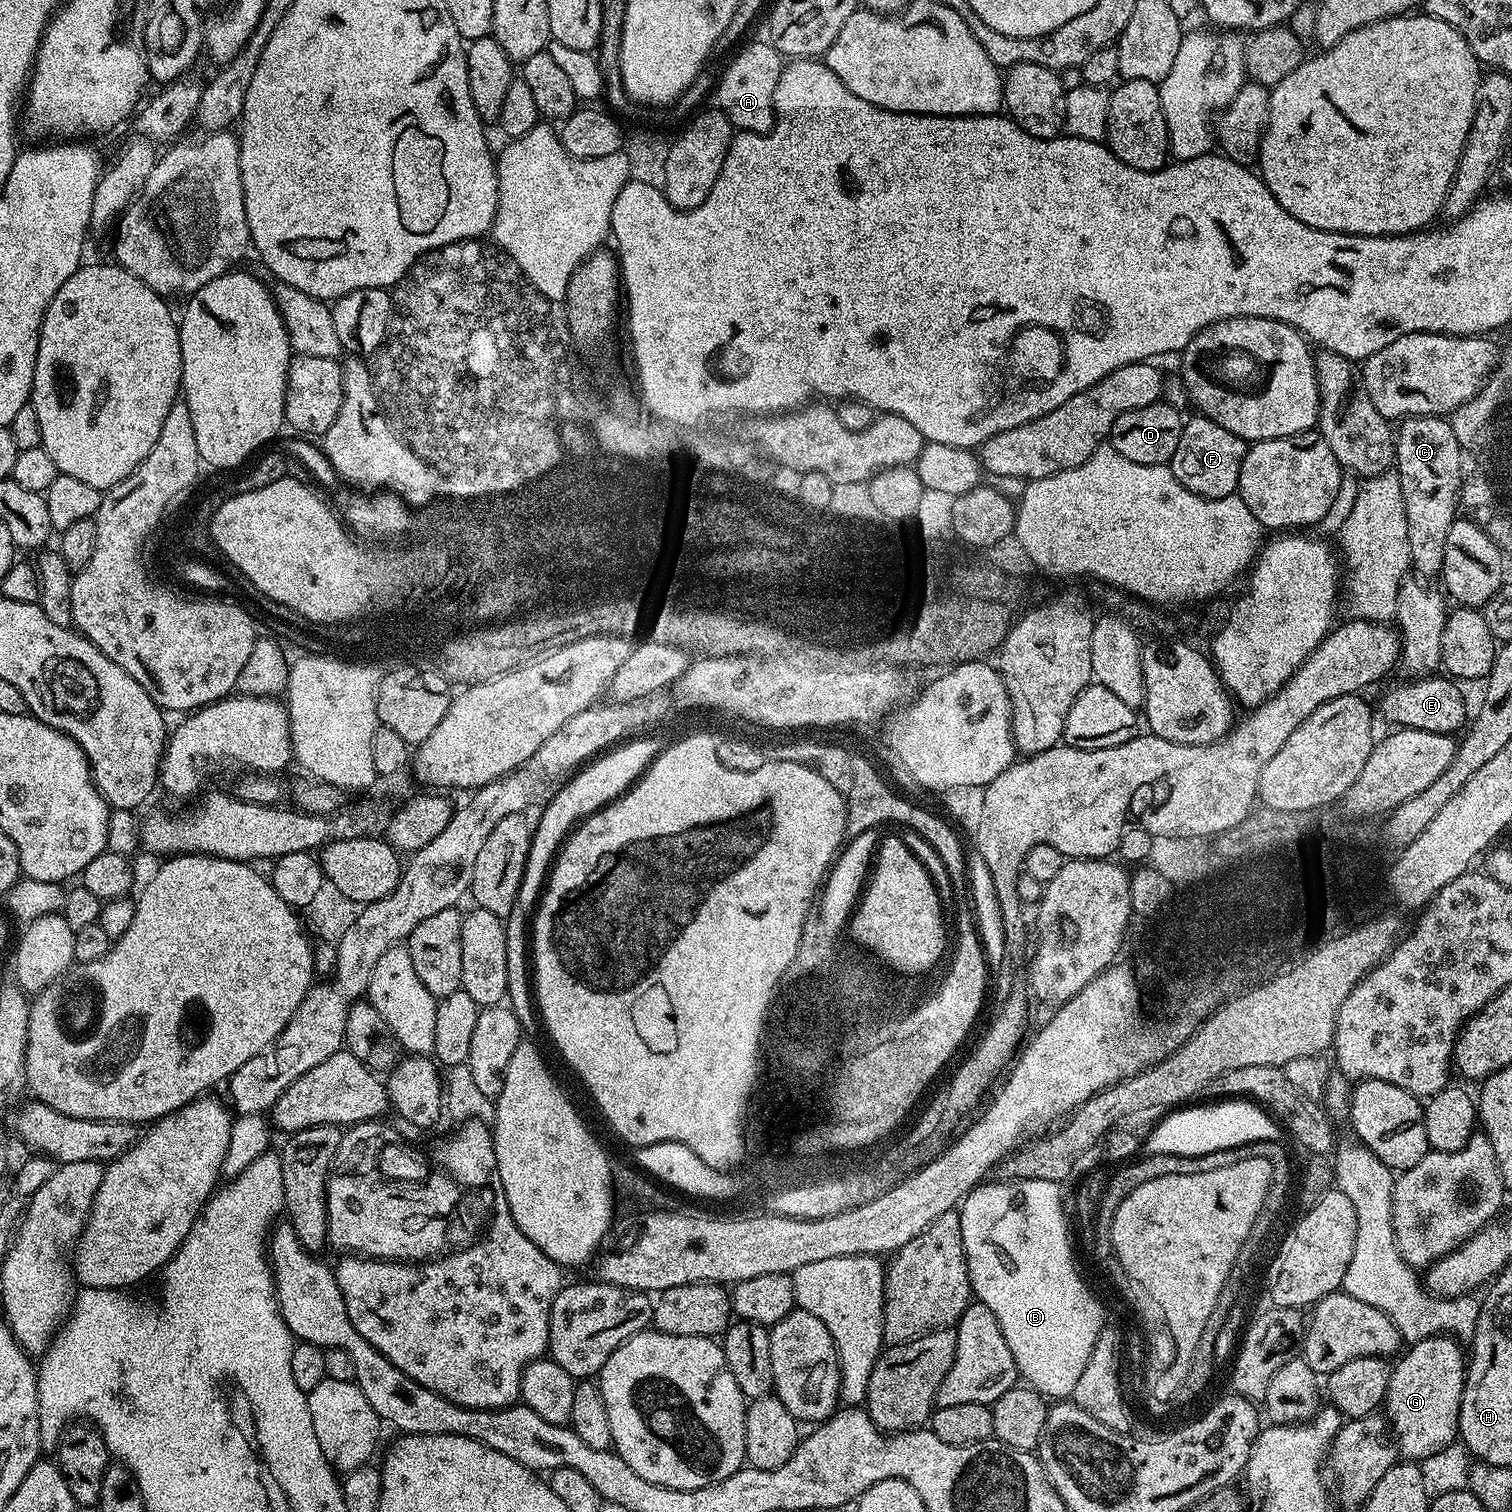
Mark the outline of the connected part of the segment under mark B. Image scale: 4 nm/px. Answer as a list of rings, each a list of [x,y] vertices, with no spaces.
[[[1000,1180],[996,1184],[981,1182],[964,1197],[959,1205],[960,1225],[962,1226],[962,1246],[966,1250],[968,1259],[968,1273],[975,1299],[979,1303],[987,1306],[998,1318],[998,1326],[1002,1326],[1002,1334],[1006,1334],[1006,1346],[1010,1346],[1010,1354],[1014,1354],[1016,1371],[1021,1377],[1024,1376],[1029,1385],[1035,1388],[1041,1396],[1045,1398],[1068,1398],[1071,1397],[1074,1386],[1078,1386],[1078,1378],[1082,1375],[1082,1370],[1086,1370],[1086,1362],[1094,1350],[1094,1342],[1098,1334],[1106,1326],[1104,1312],[1101,1301],[1094,1295],[1093,1289],[1082,1285],[1080,1280],[1075,1280],[1072,1276],[1073,1263],[1066,1255],[1066,1238],[1070,1235],[1069,1218],[1061,1218],[1058,1215],[1058,1202],[1056,1196],[1061,1185],[1055,1180]]]

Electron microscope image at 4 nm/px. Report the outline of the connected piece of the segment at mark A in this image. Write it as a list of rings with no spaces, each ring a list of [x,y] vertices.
[[[755,42],[748,44],[728,64],[728,69],[719,73],[714,89],[714,104],[730,118],[733,129],[741,132],[770,132],[776,125],[776,107],[774,106],[774,90],[778,90],[778,78],[786,67],[785,57],[772,44]]]

